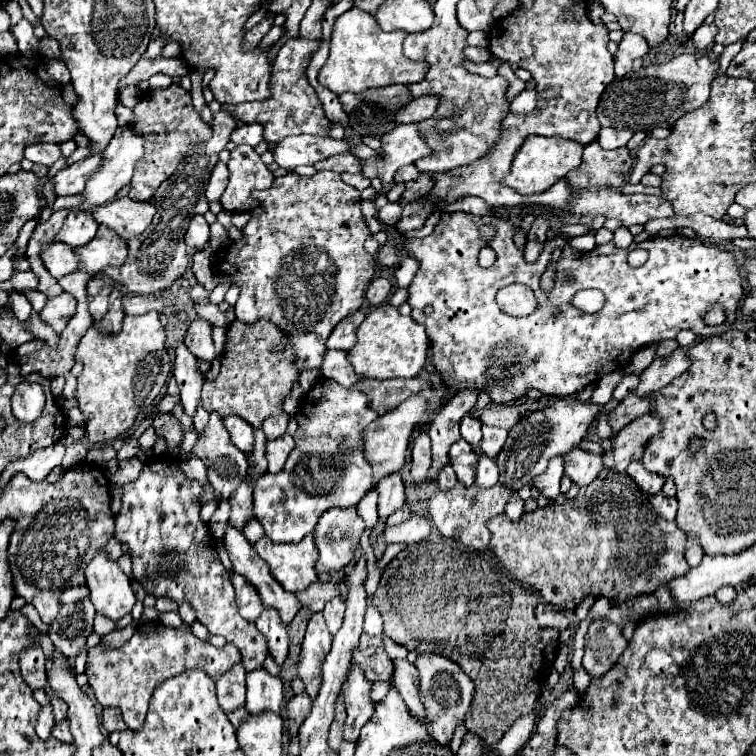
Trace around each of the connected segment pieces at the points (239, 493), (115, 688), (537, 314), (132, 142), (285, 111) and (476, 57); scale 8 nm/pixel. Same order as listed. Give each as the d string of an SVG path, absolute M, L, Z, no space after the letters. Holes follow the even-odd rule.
M245 480L245 484L239 484L239 488L233 492L233 496L229 498L231 504L231 518L229 522L243 530L255 516L253 516L253 486L249 480Z
M143 622L137 626L135 634L121 648L107 648L103 642L87 650L87 678L93 688L97 702L107 708L115 706L121 710L125 724L131 730L139 730L147 716L147 704L153 690L167 678L187 672L187 670L203 670L213 680L219 680L231 666L241 662L239 650L233 644L225 648L215 648L209 642L203 642L193 636L189 626L171 628L163 622Z
M453 212L453 214L443 214L443 216L441 216L441 220L439 220L439 224L435 226L433 234L429 234L429 236L425 236L425 238L413 238L413 240L407 240L407 242L405 242L409 254L419 262L419 272L415 274L415 278L413 278L411 286L409 286L409 300L407 300L407 302L409 302L409 306L413 308L411 318L413 318L417 324L423 324L423 326L425 326L427 336L429 336L429 340L431 340L431 344L433 344L433 364L435 364L435 368L441 372L445 384L447 384L449 388L453 388L455 392L457 392L457 390L463 390L463 388L479 388L479 390L489 392L491 400L497 402L497 404L505 404L505 402L509 402L509 400L521 398L521 396L525 394L527 388L537 388L537 390L541 390L543 394L551 394L551 396L559 396L559 398L571 396L571 394L583 390L587 384L595 384L601 376L605 376L605 374L609 374L609 372L613 372L613 370L623 370L623 368L625 368L623 364L627 364L639 348L643 348L643 346L647 346L647 344L653 344L653 342L659 342L659 340L665 340L665 338L675 338L675 336L677 336L681 330L685 330L685 328L687 328L687 330L693 330L693 332L699 334L699 336L715 336L715 334L721 334L721 332L729 330L729 328L731 328L731 322L735 320L737 306L739 306L739 302L741 302L741 298L743 298L743 294L745 294L745 292L743 292L743 274L741 274L741 270L737 268L735 256L733 256L731 252L719 250L717 246L707 246L707 244L703 244L703 242L697 240L697 238L689 240L689 238L683 238L683 236L675 234L673 238L659 238L659 236L655 236L655 240L645 240L645 242L641 242L641 244L637 244L637 246L649 250L649 258L647 258L647 262L645 262L641 268L631 268L629 262L627 262L627 254L629 254L631 248L619 250L619 248L615 248L613 242L609 242L609 244L603 244L603 246L595 246L591 252L573 252L573 254L571 254L571 246L569 246L567 240L561 238L561 236L555 236L555 238L551 238L551 240L545 242L545 248L543 248L543 252L541 252L537 264L525 264L525 260L523 260L523 250L515 248L515 244L513 244L513 234L515 234L515 232L517 232L517 226L513 226L513 224L509 224L509 222L503 222L503 220L495 218L495 216L475 216L475 214L467 214L467 212ZM487 224L491 224L491 226L495 228L495 236L491 238L491 242L485 242L485 240L481 238L481 234L479 234L479 228L483 228L483 226L487 226ZM483 246L493 248L495 254L497 254L497 260L495 260L495 264L493 264L491 268L481 268L479 262L477 262L479 250L481 250ZM555 248L561 248L561 256L559 256L559 262L557 262L557 274L555 274L555 286L553 286L553 290L551 290L549 294L545 294L545 292L539 288L539 278L541 278L541 274L545 272L545 268L549 266L551 254L553 254ZM513 282L521 282L521 284L529 286L529 288L535 292L537 310L535 310L531 316L527 316L527 318L513 318L513 316L507 316L507 314L503 314L503 312L499 310L499 306L497 306L497 302L495 302L497 290L503 288L503 286L507 286L507 284L513 284ZM583 288L597 288L597 290L601 290L601 292L605 294L605 306L603 306L603 310L599 310L599 312L595 312L595 314L585 314L585 312L577 310L577 308L571 304L571 298L575 296L575 292L579 292L579 290L583 290ZM425 306L433 306L433 314L425 316L425 312L423 312ZM711 306L721 306L721 308L725 310L727 320L725 320L723 324L719 324L719 326L709 326L709 324L705 322L705 314L709 312ZM555 310L561 310L561 314L559 314L559 316L553 316Z
M123 126L123 128L117 128L117 132L113 134L113 140L107 144L105 152L103 152L103 164L101 168L89 178L87 182L87 188L83 190L85 194L85 202L79 206L79 210L91 210L95 206L101 206L109 200L113 200L117 196L117 192L131 182L133 178L133 170L135 170L135 164L141 160L141 154L145 154L145 136L133 132L131 126Z
M291 38L287 40L273 64L273 80L271 80L271 98L265 102L241 102L233 108L235 118L241 122L257 122L261 124L263 138L269 144L277 144L279 140L287 136L297 134L317 134L317 136L329 136L333 122L325 116L323 106L317 98L317 92L307 80L307 66L313 58L313 54L321 48L321 40L307 40L307 38Z
M469 46L469 48L465 48L465 58L471 60L471 62L475 62L475 64L481 64L481 62L487 62L491 56L489 56L489 52L483 50L483 48L473 48L473 46Z

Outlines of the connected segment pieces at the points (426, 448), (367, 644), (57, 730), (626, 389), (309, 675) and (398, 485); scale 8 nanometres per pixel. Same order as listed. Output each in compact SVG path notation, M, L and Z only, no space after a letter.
M421 432L411 450L411 478L415 482L423 482L431 468L431 440L425 432Z
M365 632L361 634L359 646L353 652L353 662L361 664L361 668L365 670L365 676L371 682L389 680L393 674L393 660L387 656L383 648L383 640L369 636Z
M65 718L61 724L57 724L51 734L53 734L59 742L67 742L67 744L73 742L73 740L71 740L71 730L69 730L69 720L67 720L67 718Z
M637 372L625 374L625 376L621 378L621 382L619 382L619 386L615 388L613 398L615 398L615 400L623 400L629 392L633 392L633 390L637 388L637 384L639 384L639 374L637 374Z
M317 612L311 616L305 632L305 640L301 644L299 654L299 678L305 682L305 692L309 692L311 698L317 696L317 690L321 686L321 664L331 648L331 632L327 630L327 624L323 620L323 614Z
M395 472L381 478L381 482L377 484L377 492L379 492L379 518L385 522L387 516L399 510L405 502L405 486L401 476Z

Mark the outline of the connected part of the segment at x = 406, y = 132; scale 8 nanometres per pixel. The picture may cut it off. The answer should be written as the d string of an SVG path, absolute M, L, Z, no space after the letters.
M419 122L397 126L393 132L385 134L381 142L381 156L363 160L363 176L367 178L391 182L395 170L433 154L433 150L429 148L429 144L425 144L425 138L421 136Z

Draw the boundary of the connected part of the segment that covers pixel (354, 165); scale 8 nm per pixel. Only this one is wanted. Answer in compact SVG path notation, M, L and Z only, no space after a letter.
M337 154L337 156L331 156L329 160L323 160L323 162L317 162L315 164L317 170L333 170L337 174L343 174L343 172L351 172L351 174L359 174L361 172L361 160L353 154Z

